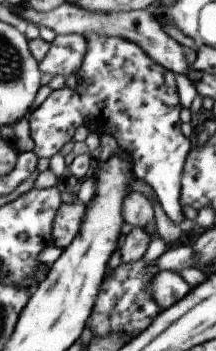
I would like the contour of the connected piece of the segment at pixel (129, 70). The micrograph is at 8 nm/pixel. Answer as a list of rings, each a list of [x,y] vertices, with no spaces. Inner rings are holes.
[[[87,32],[83,36],[86,39],[86,54],[81,69],[76,73],[77,90],[64,87],[51,92],[47,100],[27,116],[30,138],[34,143],[32,152],[38,160],[50,160],[72,142],[77,128],[84,126],[87,118],[92,118],[98,134],[103,126],[109,128],[109,134],[115,138],[120,150],[131,158],[134,178],[145,181],[155,191],[167,217],[179,225],[185,218],[180,200],[181,180],[192,145],[181,133],[182,106],[178,96],[176,75],[154,62],[153,58],[150,58],[137,44],[125,38],[109,37],[95,32]]]

